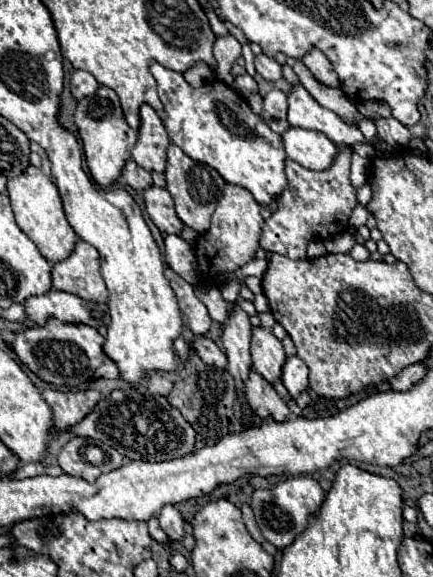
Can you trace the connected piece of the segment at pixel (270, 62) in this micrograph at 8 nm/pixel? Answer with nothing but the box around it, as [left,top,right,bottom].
[253,55,283,81]

